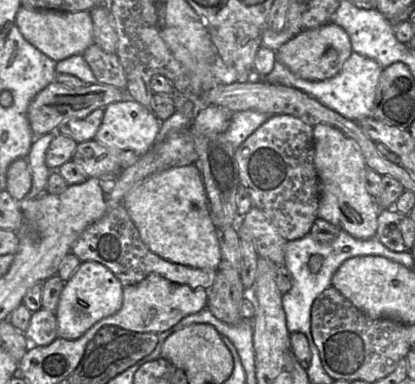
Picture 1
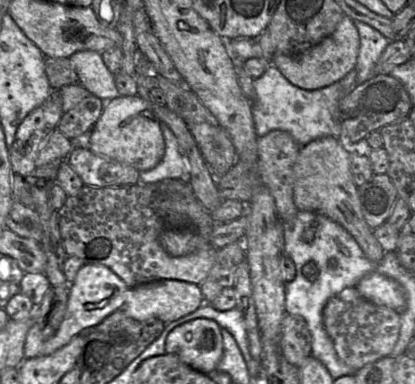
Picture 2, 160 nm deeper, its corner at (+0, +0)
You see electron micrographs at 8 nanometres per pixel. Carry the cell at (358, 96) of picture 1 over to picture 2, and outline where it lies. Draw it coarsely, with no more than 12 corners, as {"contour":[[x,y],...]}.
{"contour":[[269,65],[254,79],[258,137],[341,136],[339,81],[317,90]]}

